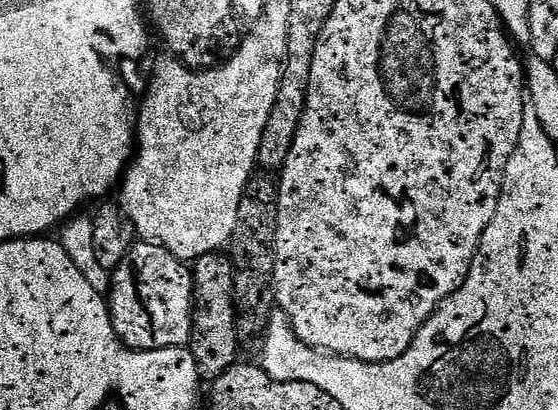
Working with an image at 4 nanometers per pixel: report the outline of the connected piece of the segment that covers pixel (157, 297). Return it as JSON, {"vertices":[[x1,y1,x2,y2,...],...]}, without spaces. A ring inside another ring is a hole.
{"vertices":[[135,241,128,250,127,263,133,273,146,276,140,280,141,296,149,315,150,334,129,335,127,345,134,350,158,350,187,347,191,343,193,303,193,271,187,263,174,257,166,248,148,242],[156,272,156,278,150,276],[157,284,158,287,155,286]]}

